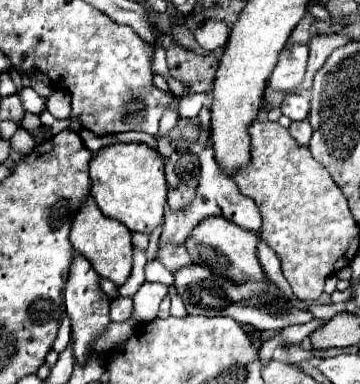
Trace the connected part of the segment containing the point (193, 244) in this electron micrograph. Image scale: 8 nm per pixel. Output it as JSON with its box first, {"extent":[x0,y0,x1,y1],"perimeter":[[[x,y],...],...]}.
{"extent":[187,216,265,284],"perimeter":[[[211,216],[203,220],[187,240],[187,252],[191,260],[199,266],[209,268],[215,276],[225,276],[225,280],[233,280],[233,284],[245,282],[261,282],[265,274],[261,272],[261,264],[257,260],[257,240],[259,232],[249,232],[245,228],[237,228],[237,224],[225,220],[223,216]]]}

